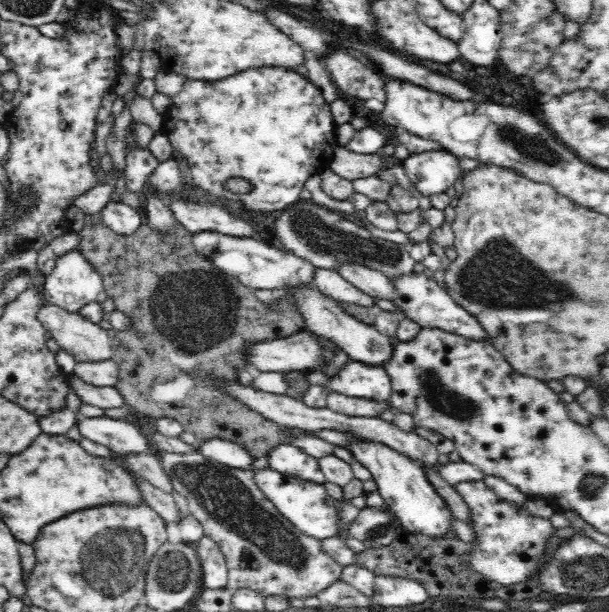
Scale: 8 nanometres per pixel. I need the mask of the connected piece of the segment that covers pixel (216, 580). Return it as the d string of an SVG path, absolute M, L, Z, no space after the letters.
M202 537L193 544L195 555L202 567L202 586L204 589L227 589L228 574L223 555L209 538Z

